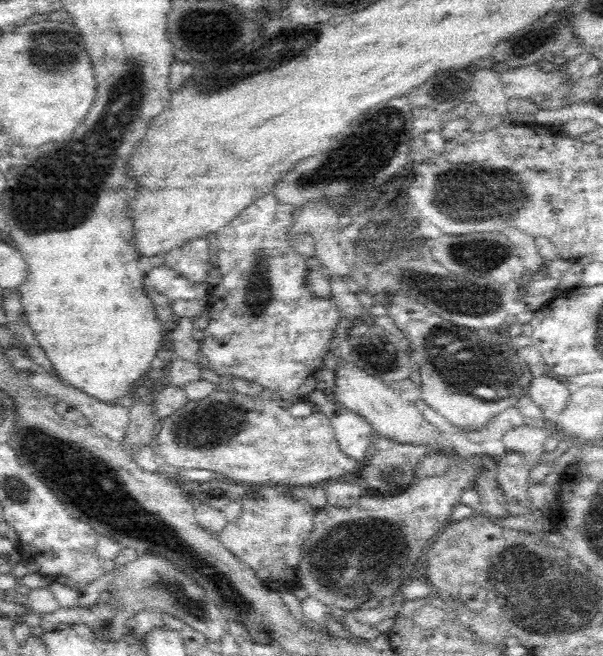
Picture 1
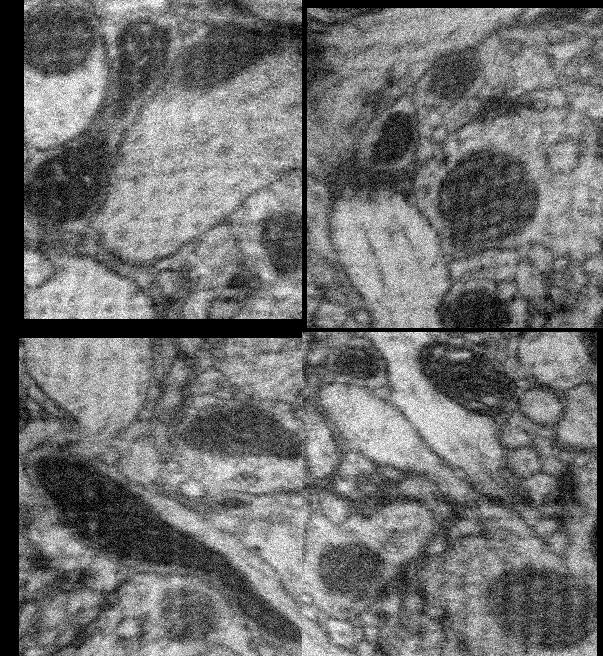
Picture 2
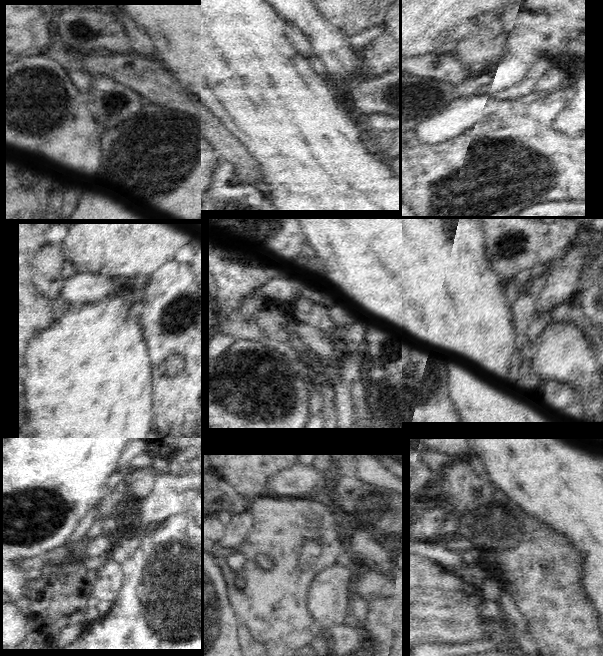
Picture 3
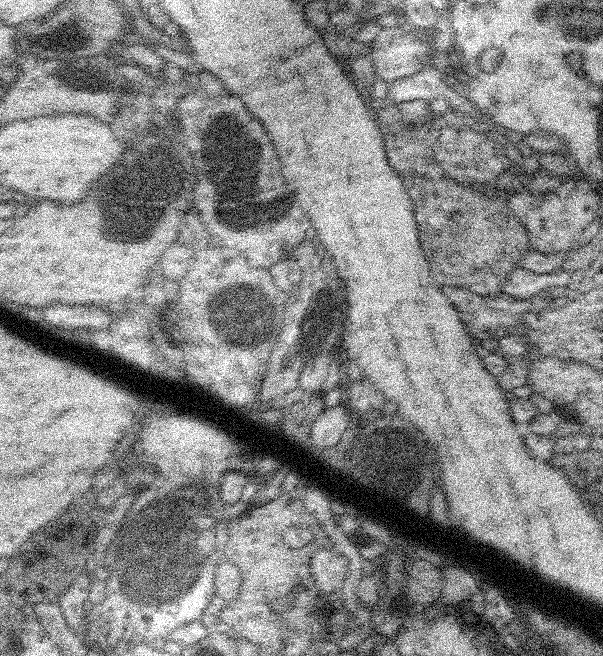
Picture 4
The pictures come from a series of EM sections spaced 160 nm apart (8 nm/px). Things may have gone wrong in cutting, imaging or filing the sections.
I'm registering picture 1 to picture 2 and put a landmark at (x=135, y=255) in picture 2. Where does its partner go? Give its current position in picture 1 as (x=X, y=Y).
(x=126, y=259)

